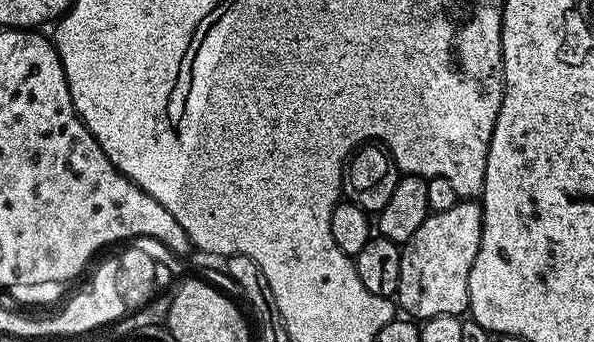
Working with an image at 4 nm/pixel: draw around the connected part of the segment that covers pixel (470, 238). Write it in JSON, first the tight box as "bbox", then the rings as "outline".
{"bbox":[394,201,484,321],"outline":[[[458,201],[454,205],[454,209],[446,209],[443,213],[437,211],[431,212],[426,221],[422,221],[422,225],[418,225],[414,237],[410,237],[410,241],[403,244],[400,248],[400,256],[402,257],[402,269],[398,272],[398,289],[394,296],[395,302],[400,302],[400,307],[405,316],[411,317],[416,321],[423,321],[430,317],[442,317],[443,315],[463,316],[468,311],[468,282],[470,281],[470,269],[474,265],[474,257],[478,257],[478,245],[482,241],[482,225],[484,224],[484,209],[479,202],[476,201]]]}

